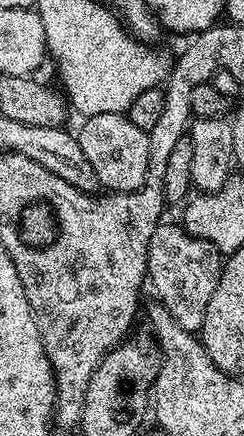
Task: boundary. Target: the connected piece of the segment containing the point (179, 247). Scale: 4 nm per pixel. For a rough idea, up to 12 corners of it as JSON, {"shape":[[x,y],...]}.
{"shape":[[182,226],[150,232],[154,298],[202,332],[221,255]]}

